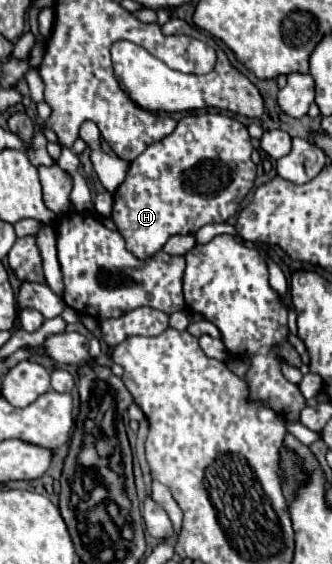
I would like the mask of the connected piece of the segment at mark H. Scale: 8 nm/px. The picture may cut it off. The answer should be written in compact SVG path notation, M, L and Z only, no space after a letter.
M197 112L179 120L173 134L147 146L147 150L129 166L127 178L113 194L113 222L123 236L127 250L139 258L147 260L157 254L165 242L175 234L195 234L205 224L221 224L233 218L239 210L241 200L253 188L257 166L251 160L253 144L247 128L219 112Z

